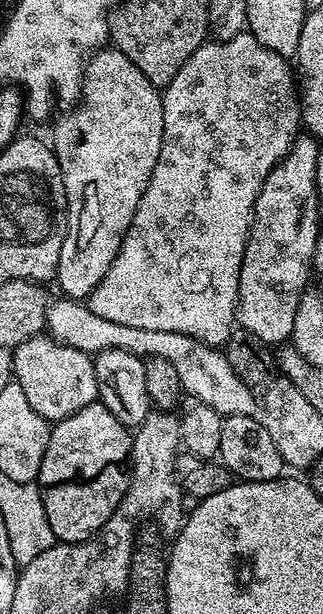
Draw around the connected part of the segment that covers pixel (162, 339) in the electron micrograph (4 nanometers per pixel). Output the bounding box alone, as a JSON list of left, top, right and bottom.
[46,296,260,416]

